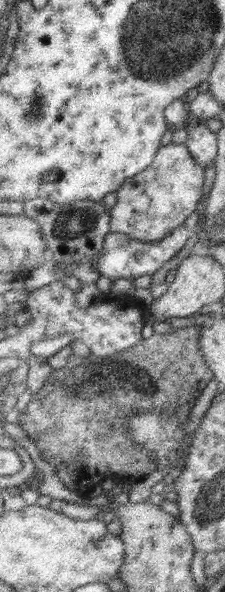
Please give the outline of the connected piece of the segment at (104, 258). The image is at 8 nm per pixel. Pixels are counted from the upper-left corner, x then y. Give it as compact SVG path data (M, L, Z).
M179 226L167 239L159 242L141 242L122 233L110 233L105 237L104 248L98 258L98 273L111 280L117 278L134 279L138 276L152 275L163 268L169 260L179 254L179 251L189 240L189 230L187 226Z

